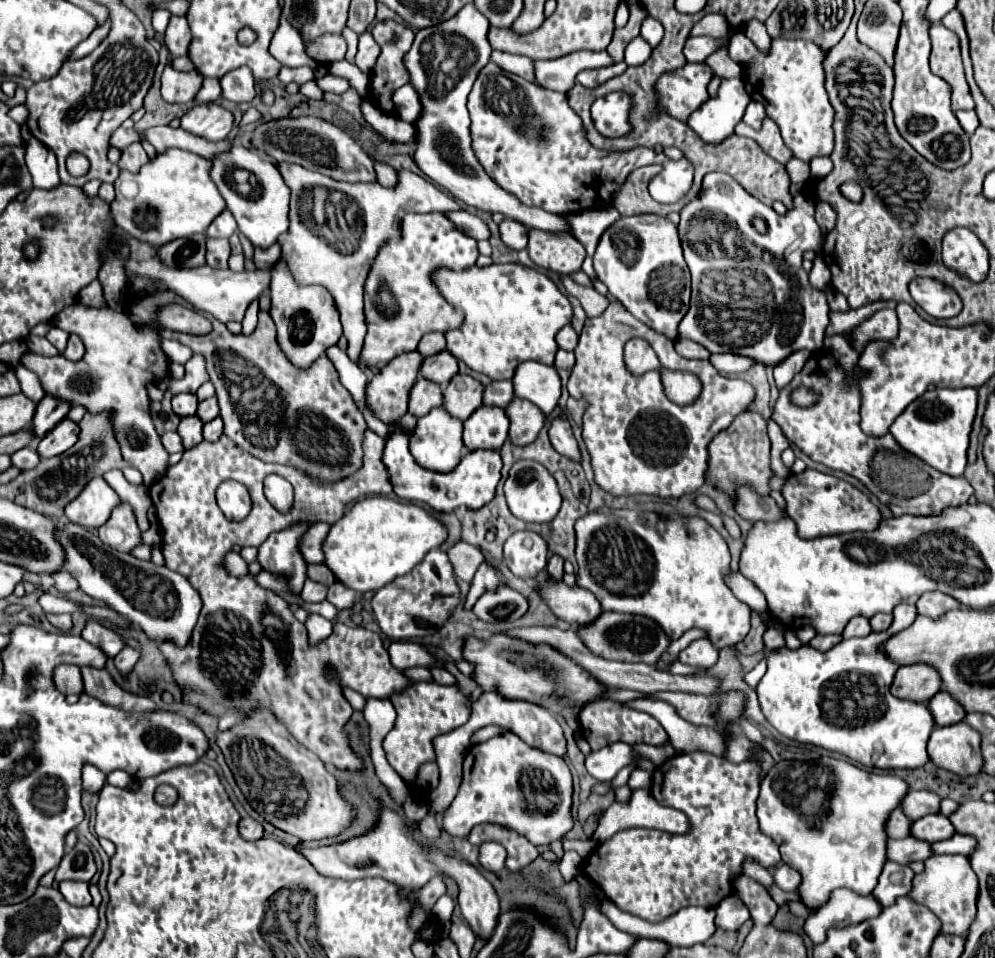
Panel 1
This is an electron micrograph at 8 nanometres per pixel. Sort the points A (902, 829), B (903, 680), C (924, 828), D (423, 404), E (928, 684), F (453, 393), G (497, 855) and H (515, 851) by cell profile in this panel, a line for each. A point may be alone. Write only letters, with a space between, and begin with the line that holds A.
A
B E
C
D
F
G
H

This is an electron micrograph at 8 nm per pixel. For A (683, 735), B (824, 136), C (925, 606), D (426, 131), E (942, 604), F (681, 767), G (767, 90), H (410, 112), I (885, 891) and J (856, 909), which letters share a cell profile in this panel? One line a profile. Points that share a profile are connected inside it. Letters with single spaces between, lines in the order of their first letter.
A
B G
C E
D
F
H
I
J

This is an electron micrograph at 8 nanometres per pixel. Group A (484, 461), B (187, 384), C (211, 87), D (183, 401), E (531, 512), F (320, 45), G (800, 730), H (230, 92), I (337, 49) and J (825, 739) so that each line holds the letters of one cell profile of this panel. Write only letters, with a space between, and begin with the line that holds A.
A
B
C
D
E
F I
G J
H

